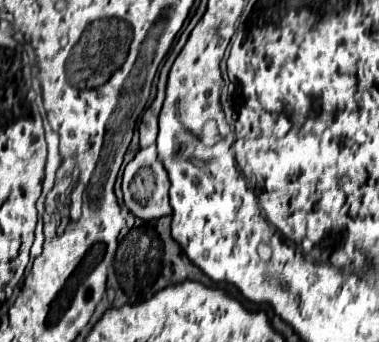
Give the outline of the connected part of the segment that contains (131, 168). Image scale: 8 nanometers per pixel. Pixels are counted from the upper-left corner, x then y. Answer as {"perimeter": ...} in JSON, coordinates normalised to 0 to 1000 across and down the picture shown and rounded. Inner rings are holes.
{"perimeter":[[[398,424],[388,436],[367,436],[367,447],[335,477],[325,506],[325,576],[340,617],[372,640],[420,640],[430,629],[451,629],[446,599],[446,523],[430,494],[430,477],[414,459],[414,430]]]}

